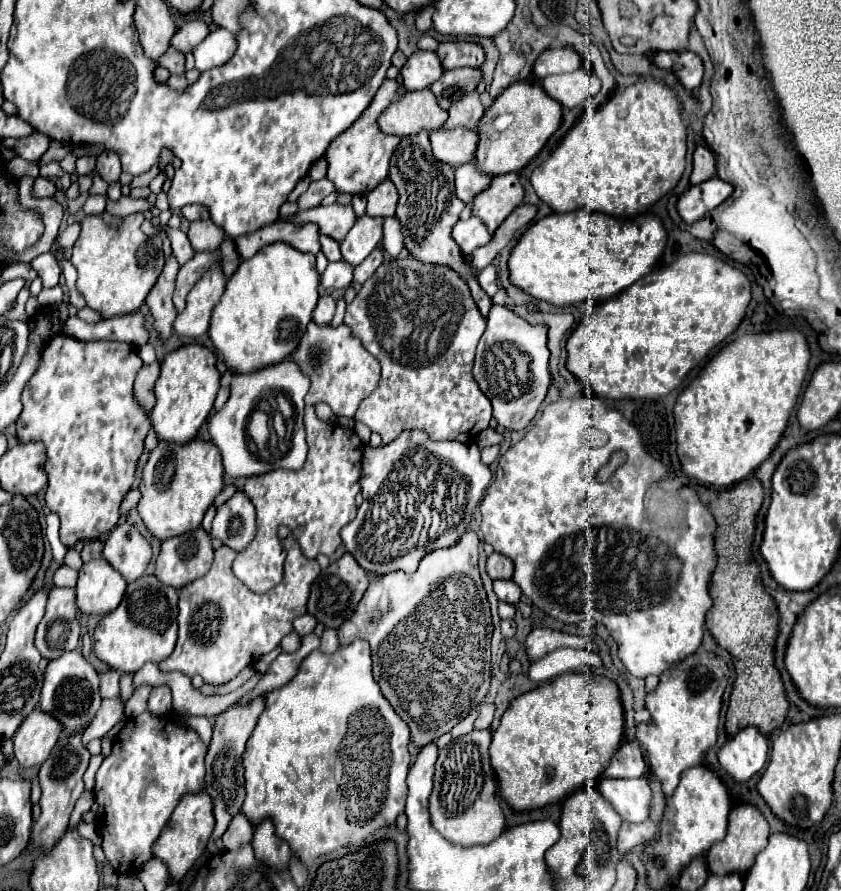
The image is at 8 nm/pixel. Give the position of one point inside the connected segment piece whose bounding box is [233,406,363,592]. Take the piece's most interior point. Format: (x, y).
(317, 501)

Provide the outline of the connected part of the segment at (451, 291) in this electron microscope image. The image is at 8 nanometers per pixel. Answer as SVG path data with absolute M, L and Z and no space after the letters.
M405 256L405 258L395 258L389 260L385 264L381 264L375 274L363 284L363 288L357 292L355 300L351 304L347 304L347 312L345 312L345 324L351 328L351 334L355 338L359 338L363 342L363 346L381 362L381 380L377 384L377 390L371 392L359 406L355 420L367 424L373 432L379 432L383 436L383 444L393 442L403 430L423 430L429 434L431 440L459 440L459 442L471 442L479 436L479 432L483 432L489 426L491 420L491 402L489 398L479 390L471 368L473 368L473 358L475 358L475 348L479 338L485 332L485 318L481 316L477 304L471 298L469 286L465 284L465 280L461 280L461 276L457 276L457 272L453 272L451 268L443 268L439 264L421 264L417 262L413 256Z

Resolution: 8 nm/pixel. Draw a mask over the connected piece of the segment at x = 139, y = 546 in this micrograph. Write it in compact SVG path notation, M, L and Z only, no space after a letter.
M117 524L103 546L103 558L127 580L133 582L147 570L151 544L131 524Z

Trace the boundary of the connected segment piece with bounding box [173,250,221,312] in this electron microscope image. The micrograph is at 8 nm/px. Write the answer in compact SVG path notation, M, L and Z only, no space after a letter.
M205 250L205 252L195 252L195 256L183 264L179 268L177 274L177 286L175 286L175 294L173 294L173 304L175 308L181 312L185 308L187 302L187 294L189 290L197 284L197 280L213 266L215 260L221 260L221 252L219 250Z

